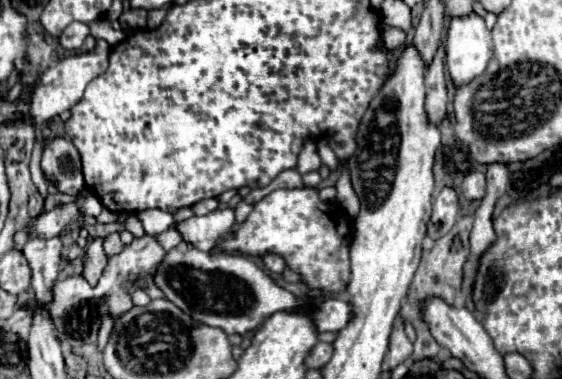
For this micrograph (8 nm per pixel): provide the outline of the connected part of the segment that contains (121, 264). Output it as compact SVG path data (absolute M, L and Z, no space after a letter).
M144 236L140 240L134 240L130 246L126 246L120 254L110 256L108 258L108 266L98 282L96 288L92 288L82 276L72 276L66 280L56 280L52 286L52 302L48 304L40 304L36 300L36 296L24 296L20 300L20 306L26 306L32 314L38 314L40 310L46 310L56 326L56 338L60 342L66 342L78 350L86 344L94 344L96 342L96 334L98 334L98 314L100 318L104 316L104 312L110 312L112 316L118 316L128 312L132 308L130 304L130 290L134 290L136 286L148 286L148 296L150 298L162 298L164 292L154 284L154 280L150 278L150 266L154 266L156 262L160 262L164 258L164 250L162 246L154 240L154 236Z

